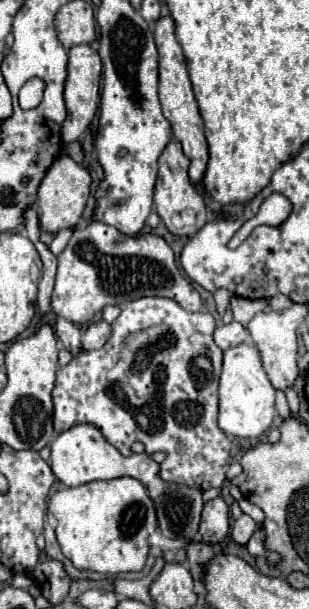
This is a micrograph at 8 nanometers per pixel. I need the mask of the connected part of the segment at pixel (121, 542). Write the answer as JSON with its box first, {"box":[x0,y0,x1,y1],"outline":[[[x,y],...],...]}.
{"box":[49,477,157,575],"outline":[[[121,477],[117,481],[93,481],[87,485],[79,485],[73,489],[59,489],[49,499],[49,513],[57,519],[57,541],[63,555],[81,571],[99,571],[107,575],[125,573],[125,571],[141,571],[147,561],[149,543],[147,537],[157,529],[155,509],[145,493],[145,487],[131,477]]]}

